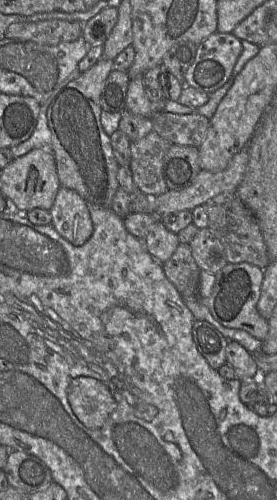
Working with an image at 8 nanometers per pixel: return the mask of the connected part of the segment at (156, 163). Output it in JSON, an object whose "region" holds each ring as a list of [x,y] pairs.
{"region":[[[152,131],[142,139],[131,141],[130,171],[136,189],[149,196],[169,191],[163,175],[163,163],[170,141]]]}

